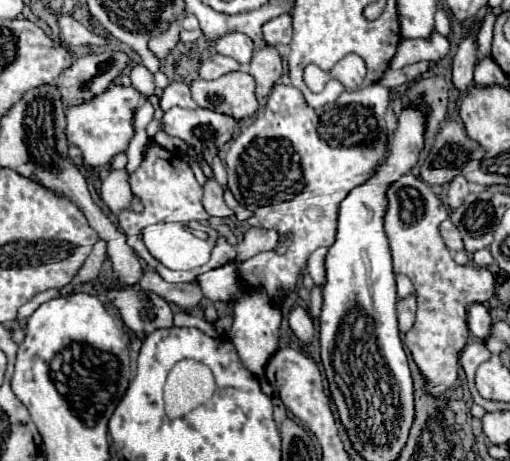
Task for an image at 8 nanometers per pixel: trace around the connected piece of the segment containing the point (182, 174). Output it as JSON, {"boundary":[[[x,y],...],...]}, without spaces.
{"boundary":[[[147,141],[145,145],[145,155],[143,155],[143,161],[139,165],[139,169],[129,177],[129,183],[131,183],[131,191],[133,195],[139,197],[141,205],[143,205],[143,211],[141,213],[135,213],[131,209],[125,209],[117,215],[117,221],[119,221],[119,227],[121,231],[127,235],[127,245],[133,247],[133,251],[145,259],[145,263],[149,267],[153,267],[165,281],[169,283],[183,283],[183,281],[195,281],[197,275],[205,273],[205,271],[211,271],[211,269],[217,269],[225,263],[231,263],[235,261],[235,247],[231,247],[223,237],[217,241],[213,253],[211,253],[211,259],[203,265],[203,267],[197,267],[193,271],[171,271],[167,269],[165,265],[161,265],[151,253],[147,253],[143,241],[141,241],[141,229],[151,225],[151,223],[163,223],[163,221],[177,221],[177,223],[187,223],[187,221],[205,221],[213,227],[217,225],[223,225],[227,223],[227,219],[215,219],[215,217],[209,217],[203,209],[203,203],[201,203],[201,197],[203,197],[203,187],[195,181],[195,175],[193,171],[189,169],[187,163],[183,163],[181,155],[173,153],[173,151],[167,151],[165,147],[161,147],[159,143],[155,141]]]}

